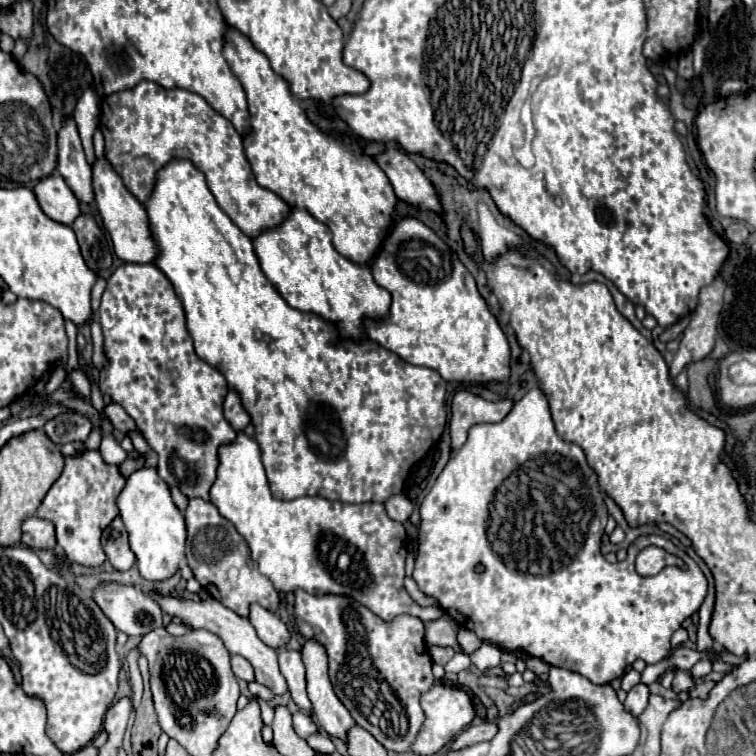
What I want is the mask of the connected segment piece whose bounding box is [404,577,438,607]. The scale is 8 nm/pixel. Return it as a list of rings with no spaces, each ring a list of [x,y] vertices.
[[[406,577],[406,583],[404,583],[404,585],[406,585],[410,597],[412,597],[420,607],[438,607],[436,599],[432,599],[430,595],[424,595],[424,593],[418,589],[418,585],[416,585],[416,581],[414,581],[412,577]]]

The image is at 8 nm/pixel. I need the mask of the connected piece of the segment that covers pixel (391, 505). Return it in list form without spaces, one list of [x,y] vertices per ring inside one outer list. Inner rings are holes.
[[[394,495],[390,497],[386,503],[384,503],[386,511],[388,511],[388,517],[398,521],[398,523],[406,523],[410,513],[414,511],[414,505],[404,497],[404,495]]]

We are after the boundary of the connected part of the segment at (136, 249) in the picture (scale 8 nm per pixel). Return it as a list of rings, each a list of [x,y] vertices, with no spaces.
[[[96,159],[92,167],[92,187],[98,213],[112,237],[116,257],[126,263],[152,263],[152,259],[156,259],[156,243],[148,239],[148,215],[138,199],[124,187],[122,179],[106,159]]]

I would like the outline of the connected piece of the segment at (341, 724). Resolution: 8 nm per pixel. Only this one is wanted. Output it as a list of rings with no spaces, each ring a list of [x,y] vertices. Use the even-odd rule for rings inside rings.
[[[306,639],[302,647],[302,661],[306,667],[308,697],[314,705],[320,727],[328,735],[346,741],[346,731],[354,725],[354,719],[332,689],[328,677],[328,655],[324,651],[324,645],[316,639]]]

